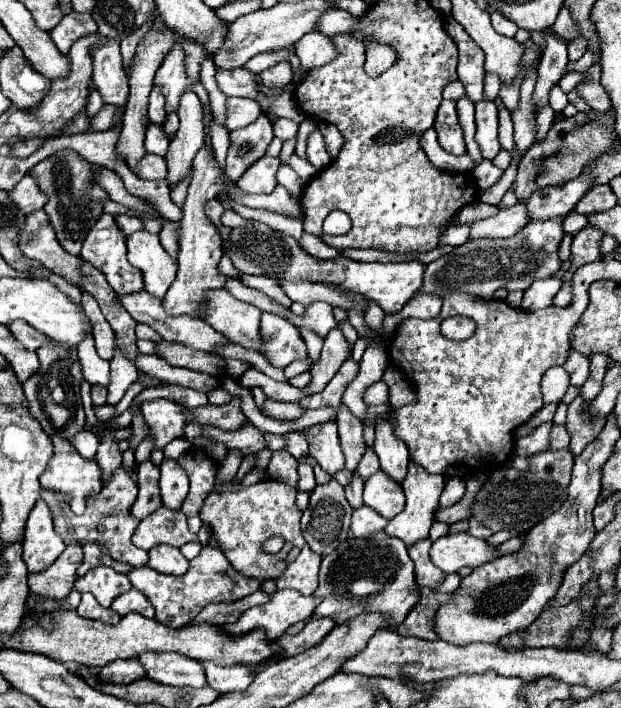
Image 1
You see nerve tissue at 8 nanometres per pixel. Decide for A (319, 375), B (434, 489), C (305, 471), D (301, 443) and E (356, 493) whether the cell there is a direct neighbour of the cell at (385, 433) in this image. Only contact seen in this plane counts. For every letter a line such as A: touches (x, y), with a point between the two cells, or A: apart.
A: apart
B: touches (406, 472)
C: apart
D: apart
E: apart

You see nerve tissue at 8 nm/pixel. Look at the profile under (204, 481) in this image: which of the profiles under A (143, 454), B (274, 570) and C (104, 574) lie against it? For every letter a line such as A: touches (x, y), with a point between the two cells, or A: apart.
A: apart
B: touches (205, 498)
C: apart

